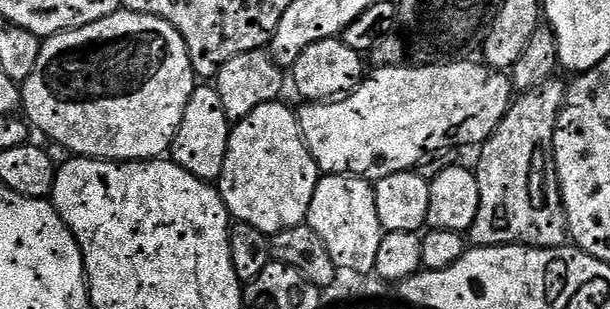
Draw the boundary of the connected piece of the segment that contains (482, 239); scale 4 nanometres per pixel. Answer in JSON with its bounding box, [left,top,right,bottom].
[467,80,570,250]

